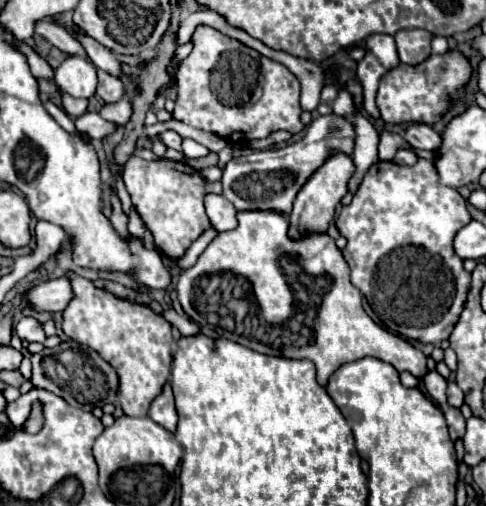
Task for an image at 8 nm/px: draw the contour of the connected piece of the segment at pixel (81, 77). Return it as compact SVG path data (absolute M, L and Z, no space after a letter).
M70 55L56 69L56 85L72 97L92 97L96 93L96 67L78 55Z

